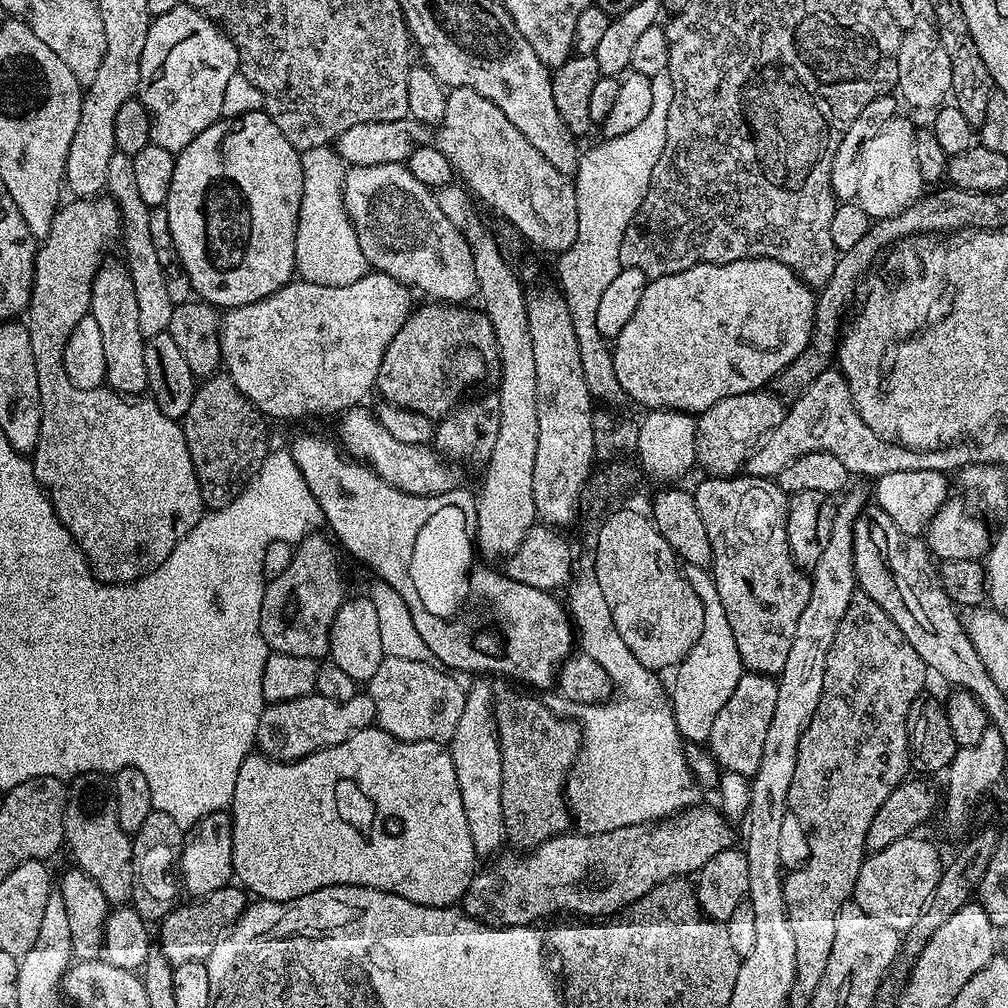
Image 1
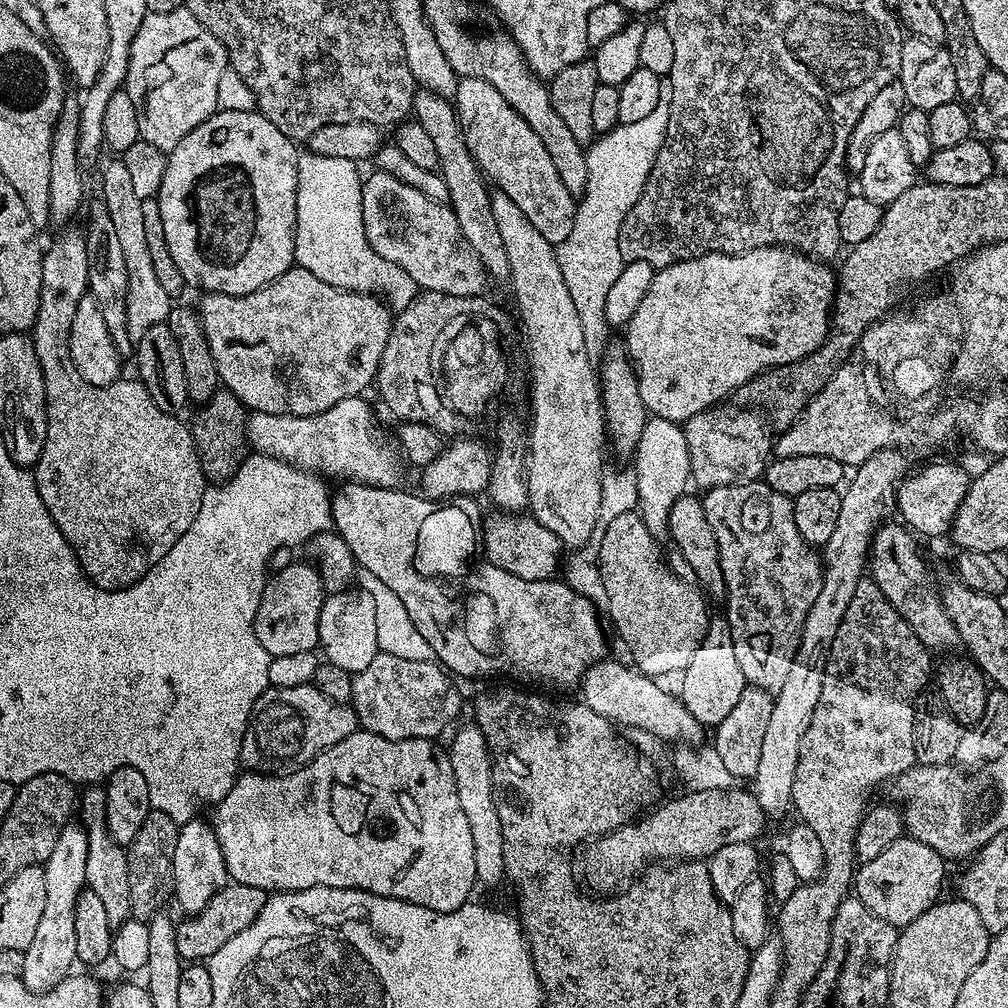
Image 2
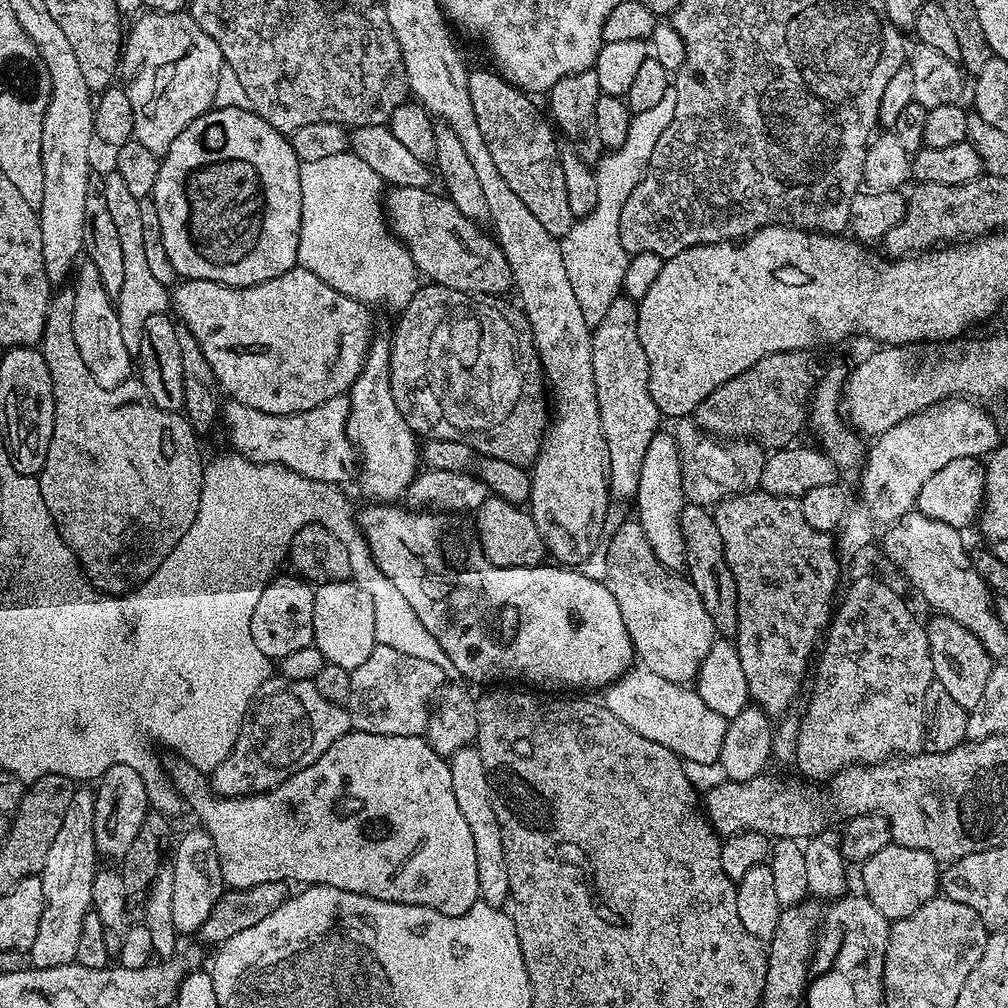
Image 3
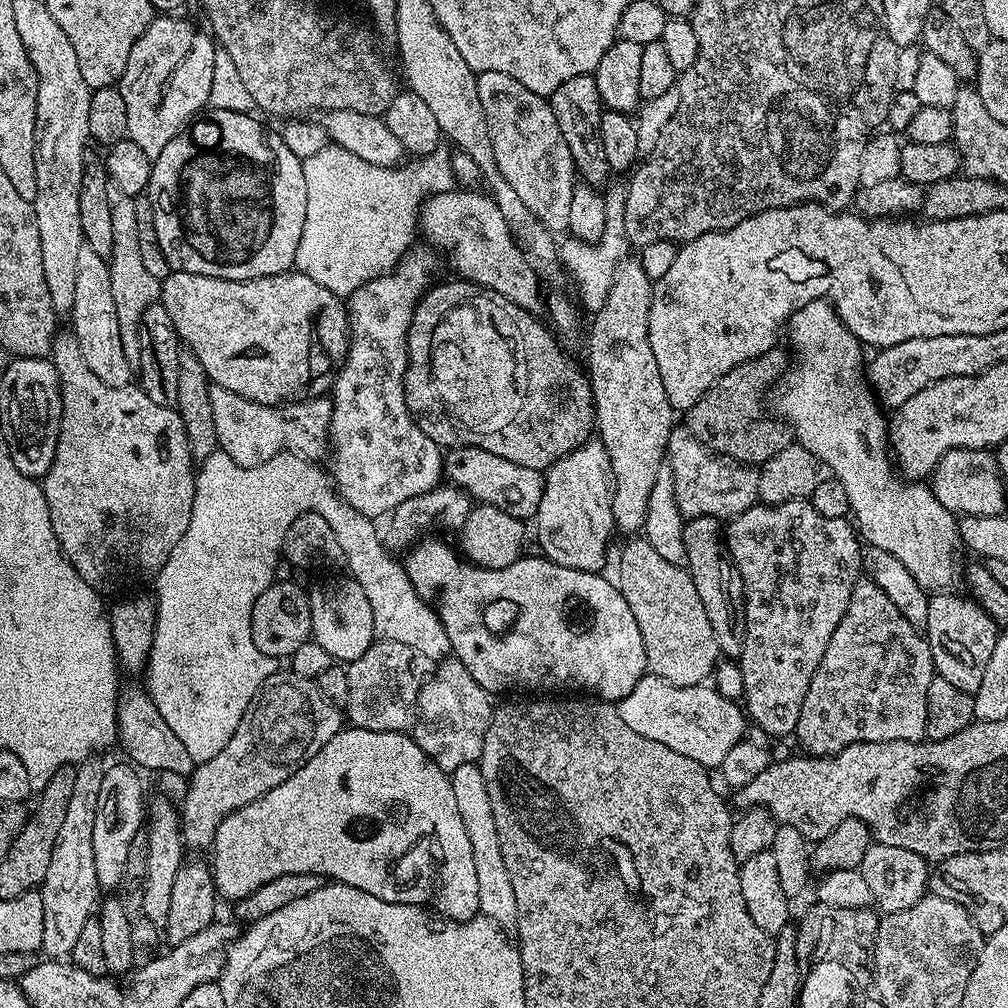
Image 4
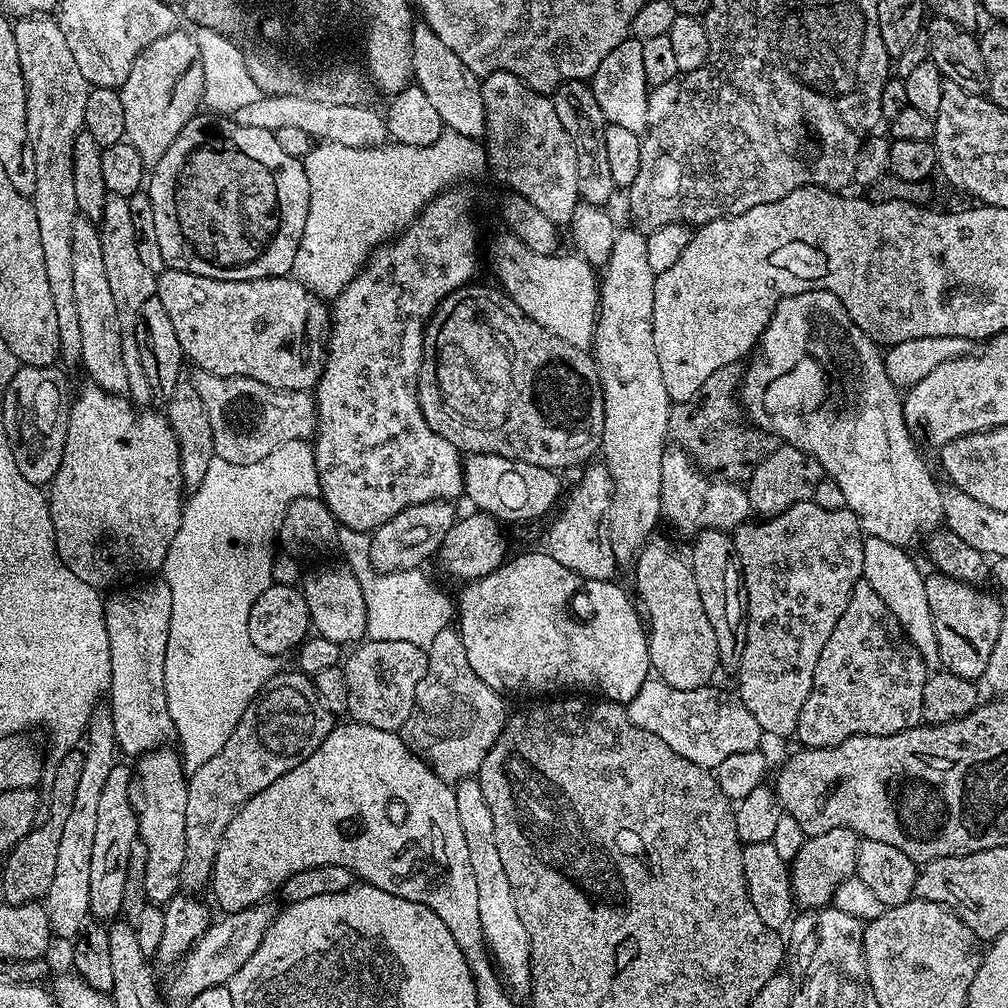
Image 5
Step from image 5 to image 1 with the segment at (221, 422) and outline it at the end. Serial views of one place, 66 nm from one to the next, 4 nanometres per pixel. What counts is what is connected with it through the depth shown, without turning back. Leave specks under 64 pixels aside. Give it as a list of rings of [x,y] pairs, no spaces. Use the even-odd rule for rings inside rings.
[[[364,406],[348,409],[339,420],[338,440],[345,453],[374,469],[391,488],[415,496],[441,496],[443,492],[454,490],[461,483],[459,474],[452,469],[455,467],[447,459],[441,458],[431,447],[423,444],[398,442],[391,437],[386,426],[382,426],[382,422],[371,411],[367,412]]]

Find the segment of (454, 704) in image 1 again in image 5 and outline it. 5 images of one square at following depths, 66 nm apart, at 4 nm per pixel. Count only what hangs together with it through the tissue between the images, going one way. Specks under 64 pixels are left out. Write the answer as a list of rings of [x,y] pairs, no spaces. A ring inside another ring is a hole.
[[[365,639],[353,647],[352,653],[347,653],[342,667],[346,678],[346,690],[348,691],[347,715],[355,723],[374,726],[378,730],[399,733],[403,729],[406,718],[410,718],[412,707],[416,701],[418,682],[428,669],[428,653],[423,648],[414,646],[414,642],[378,642]]]

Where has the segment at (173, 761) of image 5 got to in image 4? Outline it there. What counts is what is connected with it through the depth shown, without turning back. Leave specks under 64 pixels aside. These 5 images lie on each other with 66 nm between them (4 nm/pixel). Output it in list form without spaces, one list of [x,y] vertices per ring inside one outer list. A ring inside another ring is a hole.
[[[160,796],[149,803],[146,808],[146,831],[148,833],[148,853],[146,854],[146,878],[142,894],[143,919],[153,923],[162,930],[166,926],[166,918],[170,918],[170,894],[174,890],[174,882],[178,879],[178,870],[186,859],[186,845],[182,816],[176,808]],[[185,852],[185,853],[184,853]]]

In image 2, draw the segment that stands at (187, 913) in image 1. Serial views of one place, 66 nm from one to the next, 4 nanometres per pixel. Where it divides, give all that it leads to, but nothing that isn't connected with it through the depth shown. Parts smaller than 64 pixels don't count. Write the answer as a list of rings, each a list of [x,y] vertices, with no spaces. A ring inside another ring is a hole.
[[[236,881],[229,882],[222,890],[216,891],[213,898],[210,898],[210,902],[203,907],[203,910],[187,915],[184,921],[177,923],[175,942],[178,944],[178,952],[181,959],[188,962],[200,962],[213,956],[230,938],[235,936],[235,934],[240,934],[242,930],[250,926],[251,922],[254,922],[254,919],[261,913],[267,897],[268,894],[260,887],[246,886],[245,883]]]

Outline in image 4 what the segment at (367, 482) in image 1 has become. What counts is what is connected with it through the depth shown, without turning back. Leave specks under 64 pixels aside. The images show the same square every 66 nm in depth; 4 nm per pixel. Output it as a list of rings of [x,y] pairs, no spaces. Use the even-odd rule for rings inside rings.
[[[424,538],[419,541],[407,553],[408,564],[406,562],[406,571],[418,598],[422,598],[424,604],[432,607],[433,612],[439,618],[448,639],[448,646],[451,655],[466,666],[476,682],[490,694],[497,694],[504,690],[512,688],[526,688],[528,690],[544,690],[543,693],[550,690],[588,690],[590,694],[605,701],[619,702],[623,700],[634,686],[646,674],[648,659],[646,650],[642,642],[642,632],[638,630],[638,624],[634,622],[634,614],[630,611],[630,606],[626,606],[626,598],[622,598],[619,587],[612,584],[600,572],[583,572],[582,570],[570,570],[570,566],[558,566],[554,561],[545,558],[543,555],[536,556],[525,555],[519,560],[515,560],[510,566],[502,570],[490,570],[489,568],[480,568],[477,564],[470,564],[467,560],[458,555],[457,549],[452,548],[444,540],[432,540],[433,538]]]

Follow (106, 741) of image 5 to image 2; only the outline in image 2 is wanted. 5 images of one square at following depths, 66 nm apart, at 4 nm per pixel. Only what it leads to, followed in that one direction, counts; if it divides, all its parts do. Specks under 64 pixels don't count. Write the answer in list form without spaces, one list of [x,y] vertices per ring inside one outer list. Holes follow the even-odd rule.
[[[69,822],[58,834],[58,842],[50,858],[42,866],[46,874],[46,907],[42,909],[42,918],[38,922],[38,931],[30,946],[24,949],[25,966],[21,977],[26,987],[33,990],[53,988],[73,971],[72,964],[77,963],[78,950],[76,932],[74,931],[74,906],[81,892],[85,891],[86,854],[88,853],[88,834],[79,823]]]

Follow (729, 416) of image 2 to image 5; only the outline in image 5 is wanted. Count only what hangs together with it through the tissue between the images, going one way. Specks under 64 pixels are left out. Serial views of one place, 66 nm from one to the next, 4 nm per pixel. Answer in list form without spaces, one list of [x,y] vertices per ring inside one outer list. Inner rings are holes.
[[[668,446],[662,454],[660,511],[674,531],[692,538],[707,528],[731,533],[749,519],[752,507],[747,491],[739,483],[713,478],[683,448]]]

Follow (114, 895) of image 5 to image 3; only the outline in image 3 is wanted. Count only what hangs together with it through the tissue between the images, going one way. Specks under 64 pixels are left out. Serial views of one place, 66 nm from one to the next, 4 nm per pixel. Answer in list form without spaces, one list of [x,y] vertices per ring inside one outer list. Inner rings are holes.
[[[115,764],[102,774],[94,788],[94,842],[101,857],[109,856],[112,862],[123,861],[126,850],[134,843],[146,814],[150,810],[146,782],[138,770],[129,764]]]

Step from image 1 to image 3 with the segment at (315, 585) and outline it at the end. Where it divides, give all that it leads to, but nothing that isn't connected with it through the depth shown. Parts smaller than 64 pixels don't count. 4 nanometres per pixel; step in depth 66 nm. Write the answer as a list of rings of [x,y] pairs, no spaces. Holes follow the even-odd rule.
[[[294,574],[289,575],[282,578],[276,576],[269,581],[250,618],[250,638],[254,646],[258,646],[258,650],[262,650],[262,654],[266,654],[272,662],[280,661],[294,650],[313,647],[314,590],[306,580]]]

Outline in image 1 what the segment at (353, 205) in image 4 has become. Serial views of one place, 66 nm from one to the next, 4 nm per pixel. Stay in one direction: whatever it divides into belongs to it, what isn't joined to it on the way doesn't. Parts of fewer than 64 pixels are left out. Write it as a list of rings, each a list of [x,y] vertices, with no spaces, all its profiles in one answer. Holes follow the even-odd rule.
[[[335,147],[311,148],[300,152],[302,162],[302,206],[296,231],[296,272],[299,279],[318,282],[322,286],[346,286],[358,282],[358,278],[370,271],[366,254],[358,246],[358,234],[352,225],[348,211],[344,209],[344,174],[346,165],[336,152]]]

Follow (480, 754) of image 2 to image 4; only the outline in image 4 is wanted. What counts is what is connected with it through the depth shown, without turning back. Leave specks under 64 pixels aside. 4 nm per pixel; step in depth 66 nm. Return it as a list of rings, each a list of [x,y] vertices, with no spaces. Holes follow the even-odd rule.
[[[479,763],[458,766],[450,775],[458,815],[466,825],[470,850],[474,850],[474,874],[478,874],[479,915],[489,916],[500,928],[515,929],[514,885],[510,883],[510,874],[506,870],[505,860],[502,859],[502,842],[498,842],[498,826],[494,822],[494,810],[490,806],[490,793],[486,790],[486,778],[482,778]]]

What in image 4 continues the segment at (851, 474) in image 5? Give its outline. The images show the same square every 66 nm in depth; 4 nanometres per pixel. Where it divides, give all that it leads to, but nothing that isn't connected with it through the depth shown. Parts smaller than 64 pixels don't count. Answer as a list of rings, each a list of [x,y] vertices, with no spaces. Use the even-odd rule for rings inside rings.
[[[827,299],[806,302],[806,306],[799,308],[788,320],[786,336],[787,332],[793,349],[787,372],[771,389],[771,411],[792,429],[795,443],[810,450],[814,458],[825,464],[834,479],[842,482],[849,513],[853,517],[856,515],[854,524],[865,545],[886,550],[886,554],[898,558],[898,562],[910,570],[914,582],[929,593],[955,589],[955,584],[961,583],[966,567],[957,517],[938,502],[927,483],[905,482],[894,471],[890,459],[890,424],[866,379],[865,345],[846,327]]]

